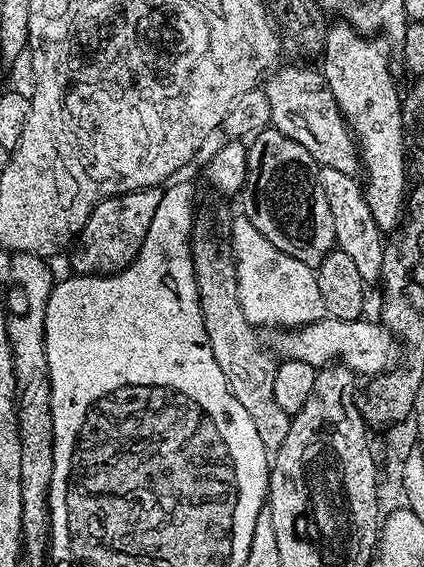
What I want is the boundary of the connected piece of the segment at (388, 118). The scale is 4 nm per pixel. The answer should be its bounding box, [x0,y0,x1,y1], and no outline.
[322,21,406,232]

